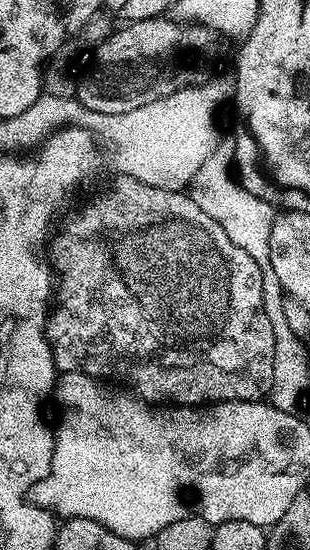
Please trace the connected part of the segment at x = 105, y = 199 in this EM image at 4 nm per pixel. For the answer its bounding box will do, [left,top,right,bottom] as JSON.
[47,175,275,406]

